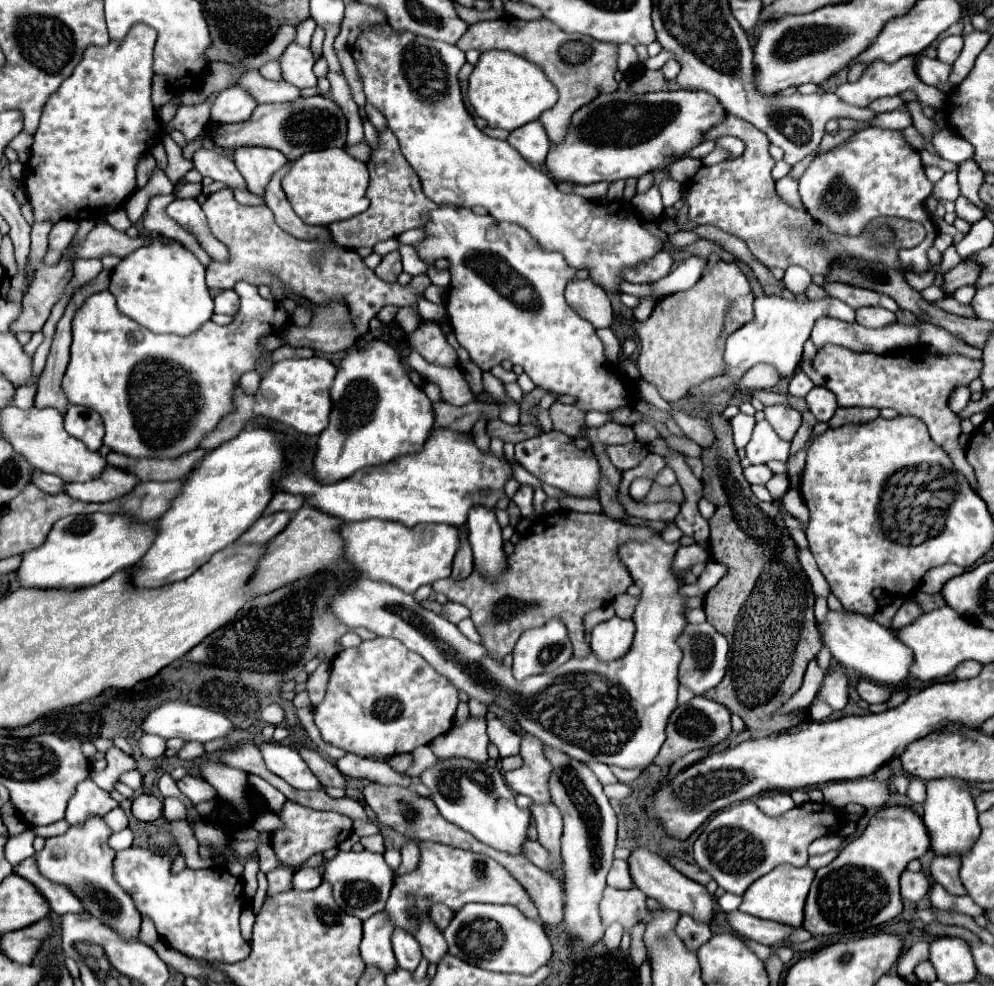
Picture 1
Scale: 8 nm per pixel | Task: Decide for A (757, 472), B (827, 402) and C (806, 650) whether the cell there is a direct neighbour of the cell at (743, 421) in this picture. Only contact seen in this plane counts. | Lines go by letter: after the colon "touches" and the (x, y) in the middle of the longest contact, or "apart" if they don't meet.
A: apart
B: apart
C: touches (733, 436)

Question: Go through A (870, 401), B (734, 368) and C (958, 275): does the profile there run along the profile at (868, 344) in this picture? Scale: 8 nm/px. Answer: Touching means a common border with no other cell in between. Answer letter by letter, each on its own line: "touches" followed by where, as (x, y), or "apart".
A: touches (865, 351)
B: touches (830, 317)
C: apart

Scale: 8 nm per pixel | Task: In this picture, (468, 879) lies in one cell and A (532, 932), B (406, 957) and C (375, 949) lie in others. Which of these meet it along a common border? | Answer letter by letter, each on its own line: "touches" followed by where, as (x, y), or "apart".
A: touches (499, 904)
B: touches (404, 929)
C: touches (390, 918)

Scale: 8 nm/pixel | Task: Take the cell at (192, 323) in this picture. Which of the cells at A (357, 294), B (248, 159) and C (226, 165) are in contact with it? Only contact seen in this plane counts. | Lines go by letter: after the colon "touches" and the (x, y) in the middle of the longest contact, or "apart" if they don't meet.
A: touches (205, 279)
B: apart
C: apart

